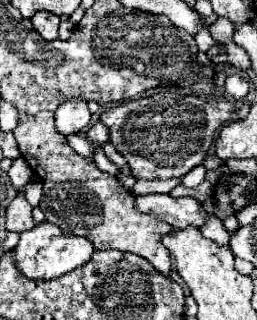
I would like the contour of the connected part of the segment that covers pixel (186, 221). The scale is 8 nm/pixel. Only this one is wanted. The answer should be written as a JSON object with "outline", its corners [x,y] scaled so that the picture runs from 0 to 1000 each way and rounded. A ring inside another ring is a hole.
{"outline":[[[661,606],[529,613],[529,644],[560,669],[607,669],[638,681],[669,713],[708,719],[724,706],[794,706],[809,669],[755,619],[669,619]]]}

